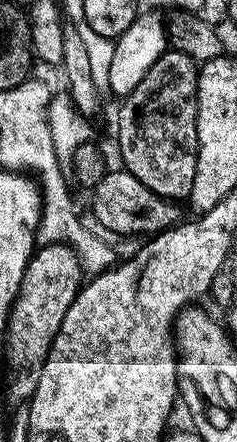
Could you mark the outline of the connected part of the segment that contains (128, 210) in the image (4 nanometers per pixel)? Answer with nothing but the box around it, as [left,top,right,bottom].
[92,169,183,235]

